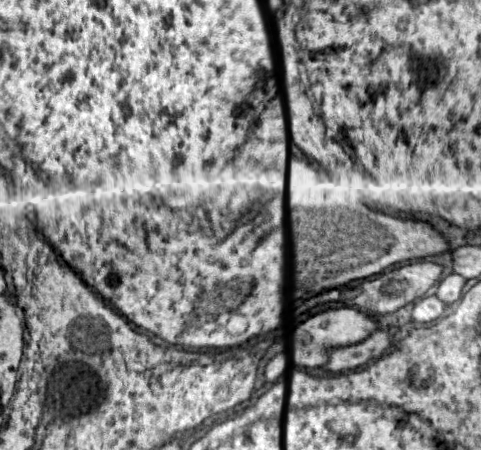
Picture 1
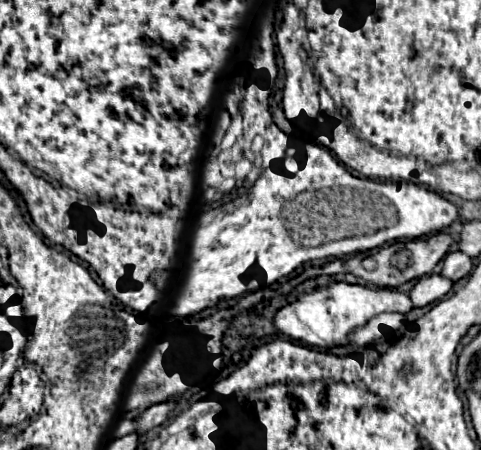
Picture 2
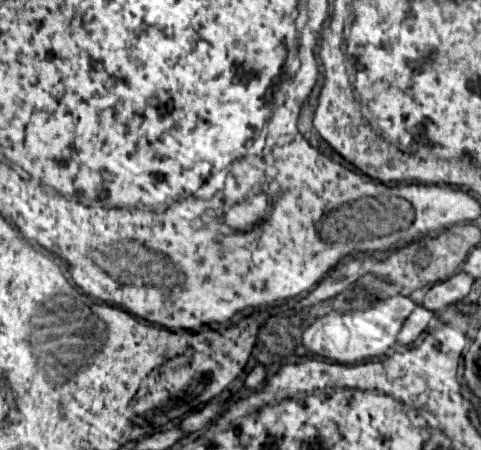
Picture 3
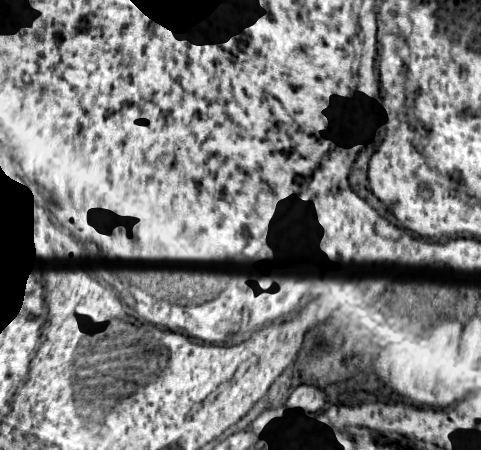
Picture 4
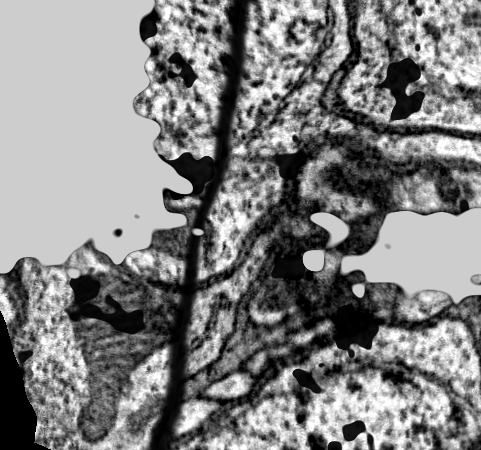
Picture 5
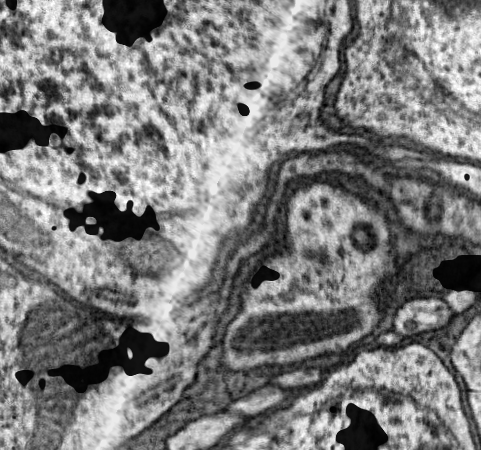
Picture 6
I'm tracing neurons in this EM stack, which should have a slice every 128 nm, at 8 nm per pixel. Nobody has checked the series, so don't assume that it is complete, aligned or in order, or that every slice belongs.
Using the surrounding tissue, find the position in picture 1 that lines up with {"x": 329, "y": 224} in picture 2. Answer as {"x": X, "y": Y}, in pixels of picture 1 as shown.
{"x": 336, "y": 248}

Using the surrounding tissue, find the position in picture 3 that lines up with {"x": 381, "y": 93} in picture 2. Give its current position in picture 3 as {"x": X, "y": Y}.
{"x": 403, "y": 102}

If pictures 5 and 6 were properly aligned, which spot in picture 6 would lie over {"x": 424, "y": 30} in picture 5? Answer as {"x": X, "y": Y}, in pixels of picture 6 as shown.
{"x": 405, "y": 57}

